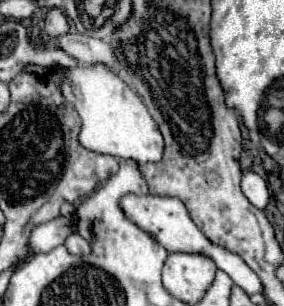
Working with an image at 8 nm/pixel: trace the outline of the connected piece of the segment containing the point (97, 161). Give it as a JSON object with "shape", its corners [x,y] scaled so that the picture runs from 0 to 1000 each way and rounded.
{"shape":[[[261,467],[261,480],[246,480],[246,520],[239,520],[239,546],[232,546],[232,572],[218,578],[218,592],[204,598],[190,637],[169,650],[162,670],[148,670],[106,716],[106,729],[92,735],[92,781],[106,781],[106,755],[162,722],[183,722],[197,709],[211,709],[211,676],[225,657],[246,663],[275,663],[282,650],[296,650],[303,637],[317,637],[352,598],[366,598],[387,572],[401,572],[401,559],[415,559],[415,526],[394,507],[352,507],[331,493],[303,493],[289,480],[275,480],[275,467]]]}

